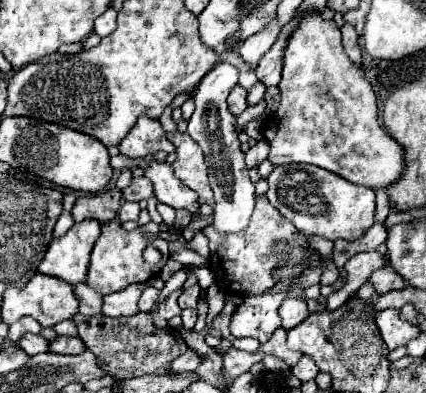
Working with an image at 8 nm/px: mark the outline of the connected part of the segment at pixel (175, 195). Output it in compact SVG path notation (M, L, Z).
M151 162L151 166L145 170L145 176L153 182L155 196L159 202L179 210L185 208L193 216L199 214L199 202L197 202L197 192L187 188L175 174L173 166L167 162Z

